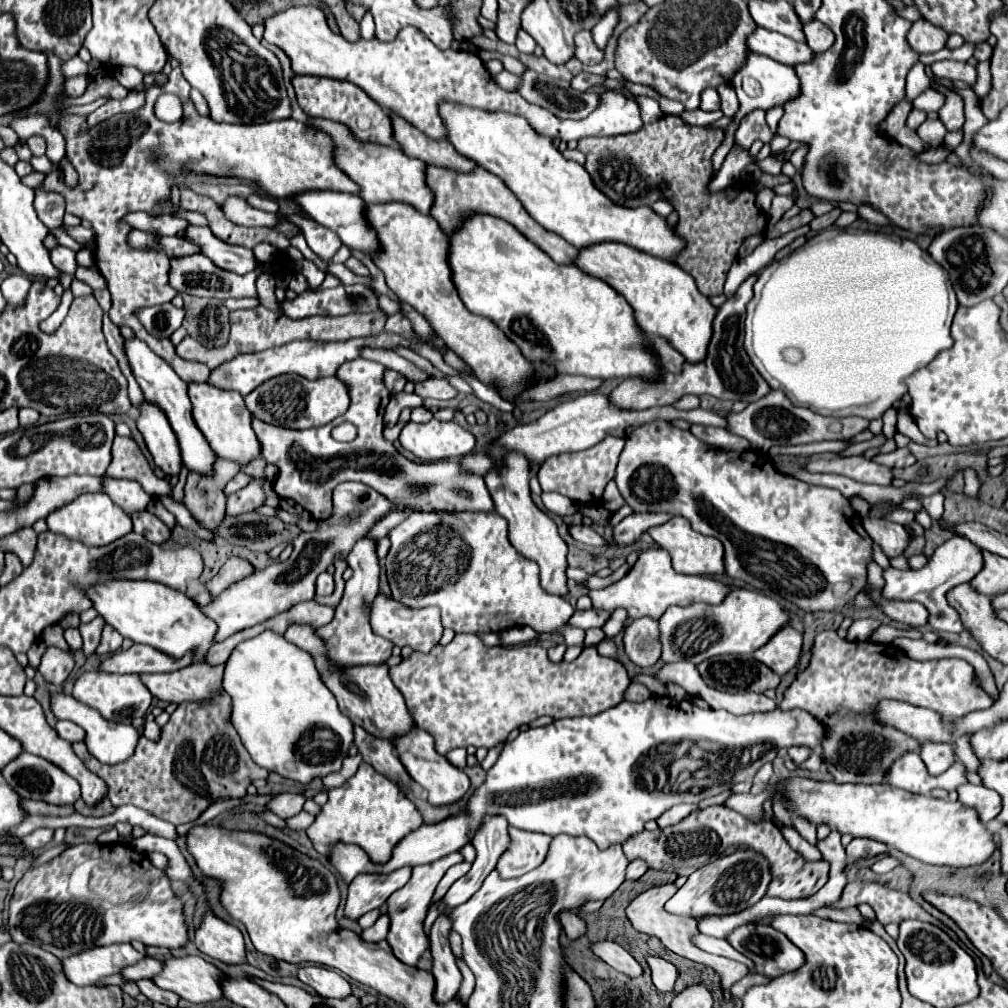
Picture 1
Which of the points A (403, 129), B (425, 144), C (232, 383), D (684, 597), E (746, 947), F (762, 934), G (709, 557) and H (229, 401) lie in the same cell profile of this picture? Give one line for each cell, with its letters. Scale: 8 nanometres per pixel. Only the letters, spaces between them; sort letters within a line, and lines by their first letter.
A B
C
D
E F
G
H

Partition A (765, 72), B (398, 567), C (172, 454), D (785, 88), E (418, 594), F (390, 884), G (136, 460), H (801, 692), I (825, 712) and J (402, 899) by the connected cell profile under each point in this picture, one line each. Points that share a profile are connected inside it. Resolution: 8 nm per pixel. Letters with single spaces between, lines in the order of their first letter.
A D
B E
C
F
G
H I
J

